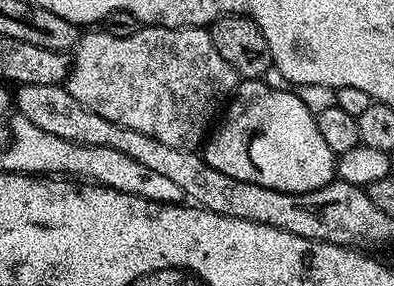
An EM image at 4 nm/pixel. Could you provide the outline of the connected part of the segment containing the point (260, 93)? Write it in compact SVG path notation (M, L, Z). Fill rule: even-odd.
M262 79L243 80L221 121L204 142L208 167L216 167L220 175L289 193L316 191L335 180L336 154L320 136L317 116L289 88L273 89Z

